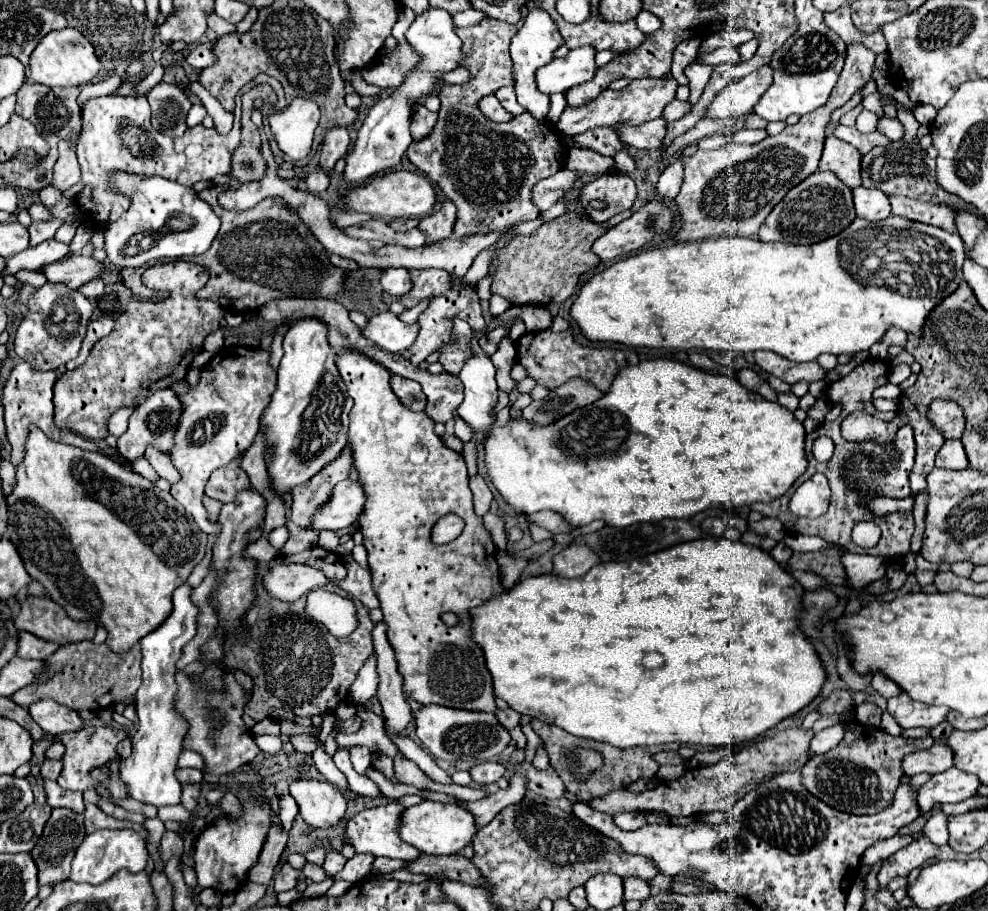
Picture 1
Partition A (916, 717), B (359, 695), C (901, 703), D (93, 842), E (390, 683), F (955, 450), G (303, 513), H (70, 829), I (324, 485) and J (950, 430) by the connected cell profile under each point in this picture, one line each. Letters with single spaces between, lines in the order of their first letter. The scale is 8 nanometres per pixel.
A C
B
D
E
F
G I
H
J

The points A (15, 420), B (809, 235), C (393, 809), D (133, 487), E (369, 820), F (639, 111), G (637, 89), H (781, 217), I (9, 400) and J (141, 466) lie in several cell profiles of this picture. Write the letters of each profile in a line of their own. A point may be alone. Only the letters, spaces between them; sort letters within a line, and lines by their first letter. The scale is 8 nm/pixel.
A I
B H
C E
D
F G
J

